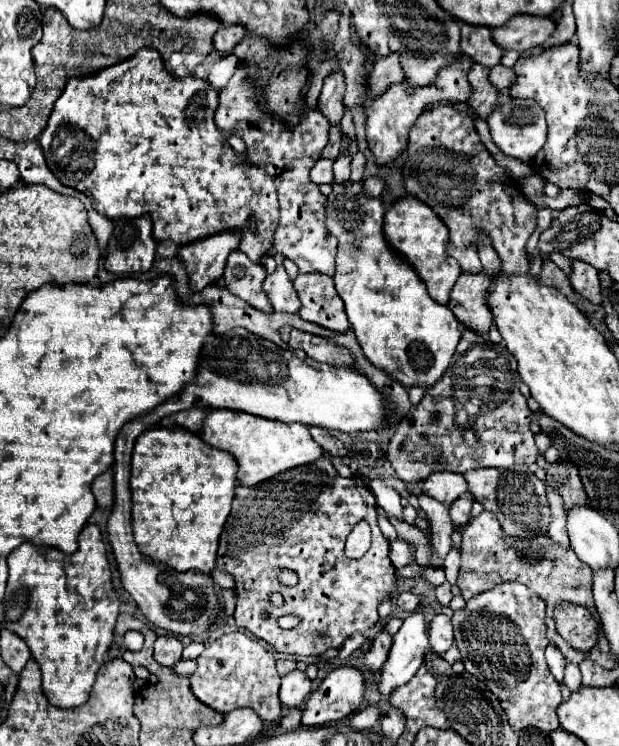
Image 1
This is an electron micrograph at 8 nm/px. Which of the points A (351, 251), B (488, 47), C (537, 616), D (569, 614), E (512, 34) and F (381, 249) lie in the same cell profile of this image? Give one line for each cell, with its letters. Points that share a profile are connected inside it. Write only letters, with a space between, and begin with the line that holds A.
A F
B
C
D
E

